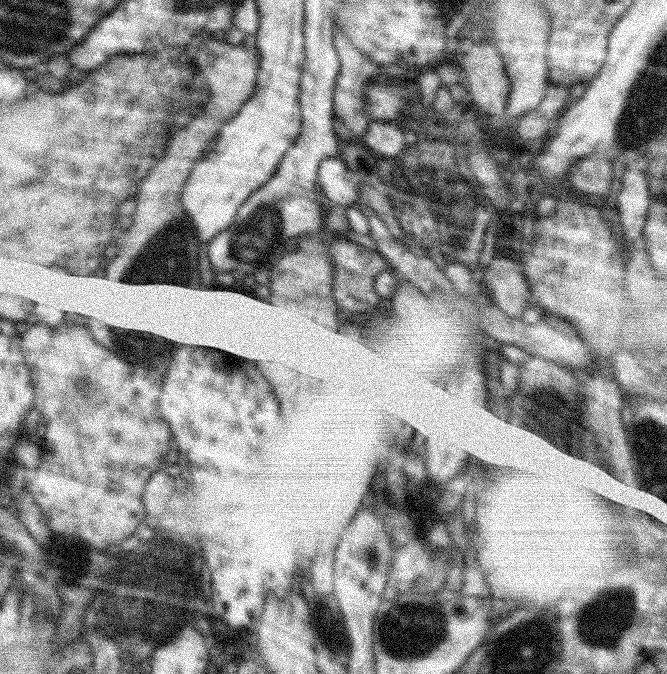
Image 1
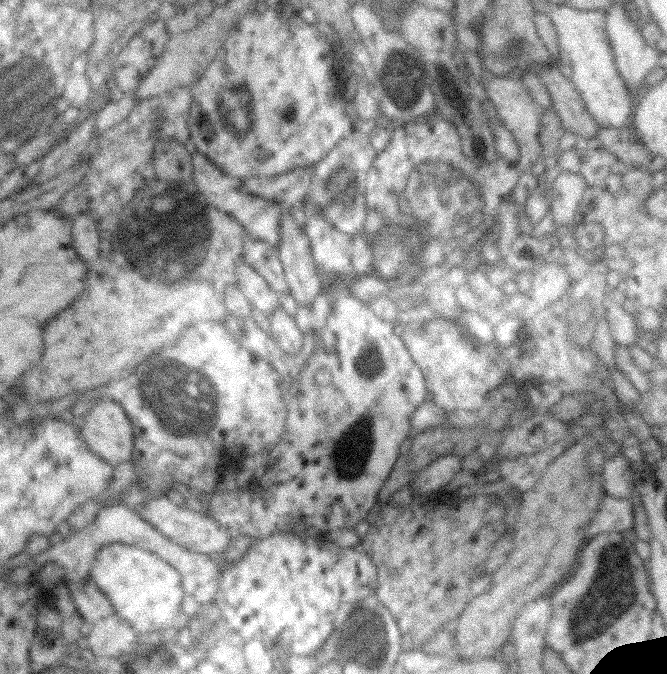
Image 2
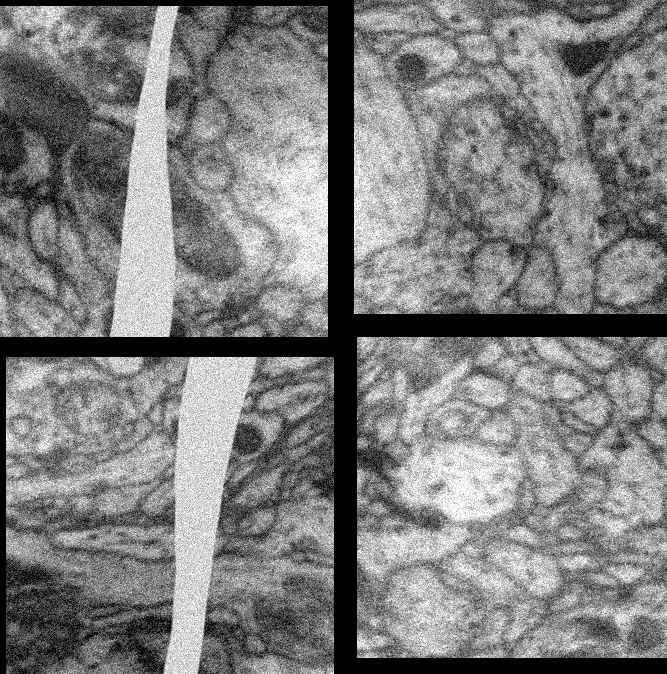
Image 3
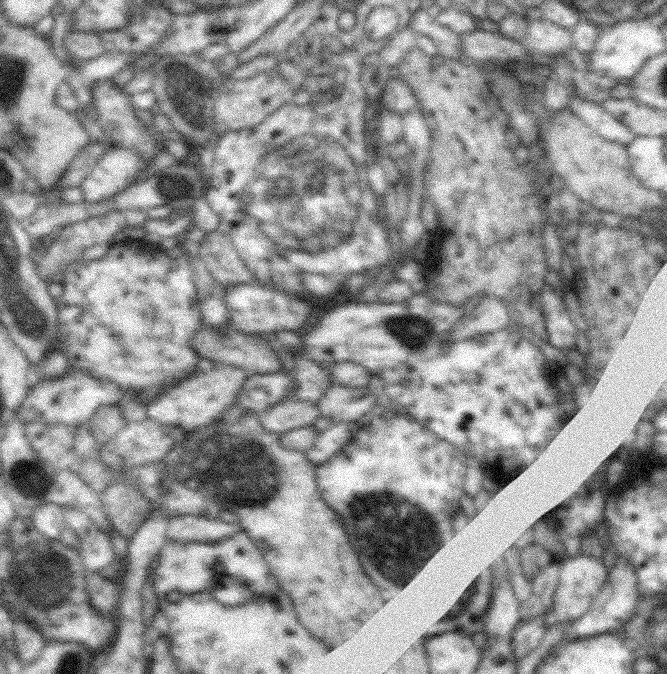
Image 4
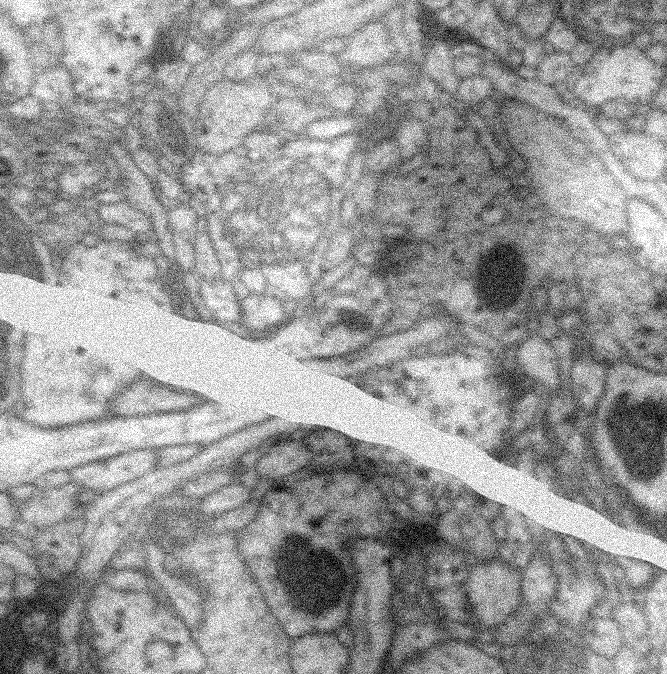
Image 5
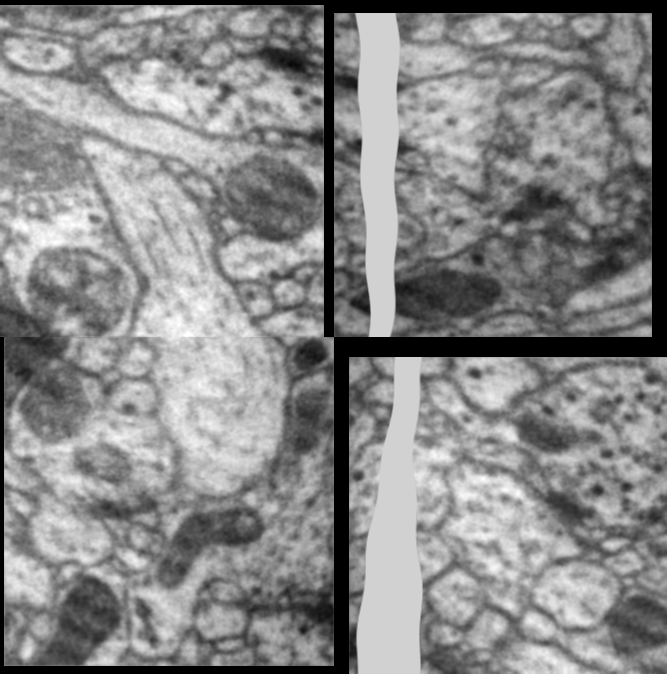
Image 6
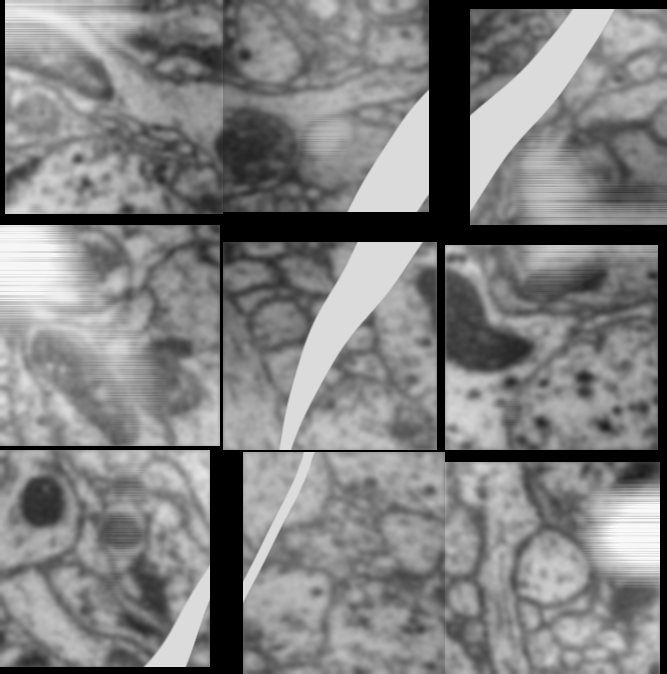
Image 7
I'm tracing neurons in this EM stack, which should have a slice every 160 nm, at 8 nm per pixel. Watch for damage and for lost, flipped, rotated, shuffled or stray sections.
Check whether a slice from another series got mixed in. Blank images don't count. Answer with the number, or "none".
1

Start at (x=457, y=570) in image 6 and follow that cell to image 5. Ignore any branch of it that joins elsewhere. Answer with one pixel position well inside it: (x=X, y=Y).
(x=494, y=590)

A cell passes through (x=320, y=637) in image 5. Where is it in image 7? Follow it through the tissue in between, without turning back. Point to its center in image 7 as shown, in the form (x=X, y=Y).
(x=415, y=537)

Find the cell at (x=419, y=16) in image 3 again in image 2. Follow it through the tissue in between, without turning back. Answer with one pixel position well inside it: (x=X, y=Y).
(x=258, y=218)

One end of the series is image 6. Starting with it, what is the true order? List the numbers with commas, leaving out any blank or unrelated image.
6, 3, 7, 2, 4, 5

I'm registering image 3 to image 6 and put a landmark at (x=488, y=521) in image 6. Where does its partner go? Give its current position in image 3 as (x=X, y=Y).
(x=561, y=217)

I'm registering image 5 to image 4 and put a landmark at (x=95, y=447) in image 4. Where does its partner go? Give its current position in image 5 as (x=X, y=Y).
(x=31, y=505)

